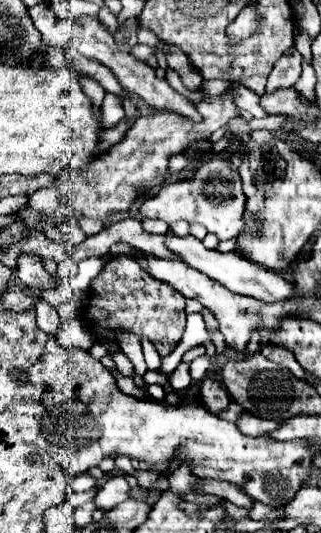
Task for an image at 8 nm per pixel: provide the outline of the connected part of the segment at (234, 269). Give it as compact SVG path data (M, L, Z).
M167 230L165 234L165 246L167 250L171 250L173 254L177 254L185 264L189 264L191 268L199 270L201 274L209 276L211 280L223 284L225 288L229 288L231 292L237 292L237 294L243 294L243 296L251 296L251 298L257 298L261 302L281 302L281 300L287 300L293 296L295 292L295 286L293 282L287 282L283 280L277 272L271 272L271 270L265 270L261 266L255 266L253 262L247 262L247 258L239 256L239 254L223 254L223 252L213 252L213 250L207 250L203 246L203 242L199 242L197 238L193 238L191 234L187 236L177 236L175 232Z

